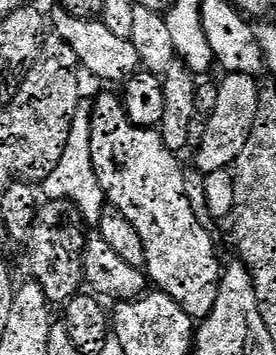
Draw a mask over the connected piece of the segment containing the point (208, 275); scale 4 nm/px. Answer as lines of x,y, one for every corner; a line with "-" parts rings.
104,93
92,109
92,126
87,126
89,153
94,175
104,192
105,202
129,221
144,248
146,276
159,292
165,293
182,311
193,319
203,319
210,315
214,307
216,292
220,290
222,265
216,262
216,251
212,247
212,237
200,227
200,219
193,212
184,189
184,173
176,162
177,154
164,146
159,132
152,127
134,125
124,113
124,103
119,96

